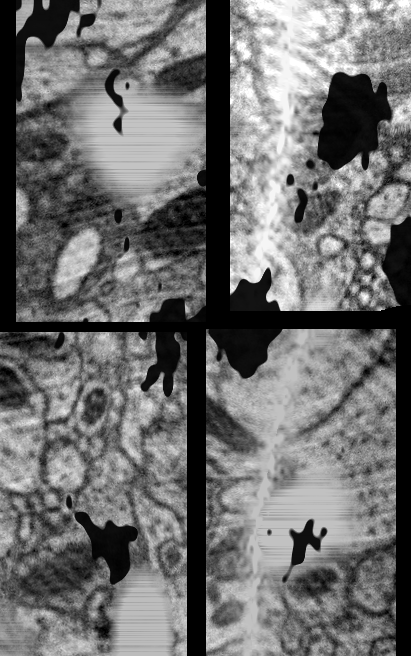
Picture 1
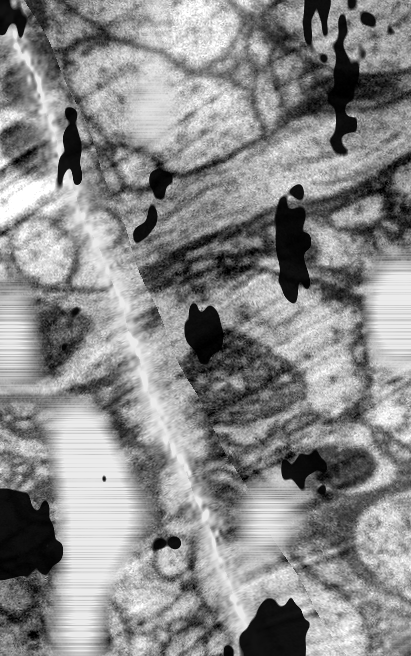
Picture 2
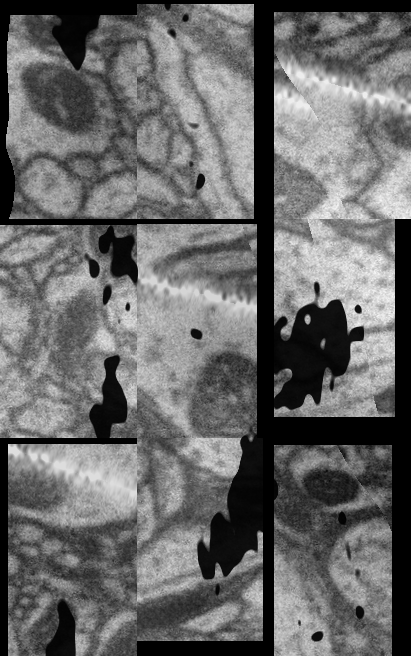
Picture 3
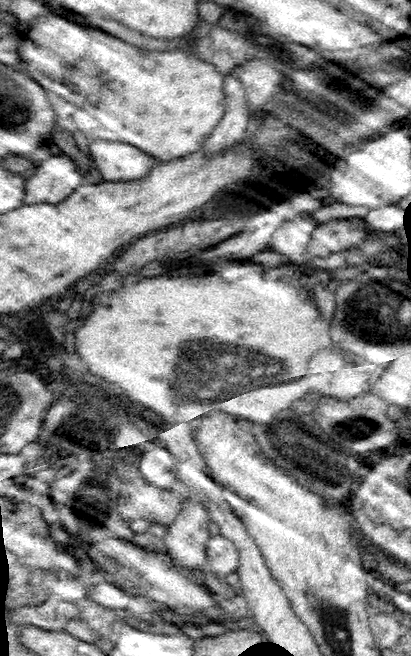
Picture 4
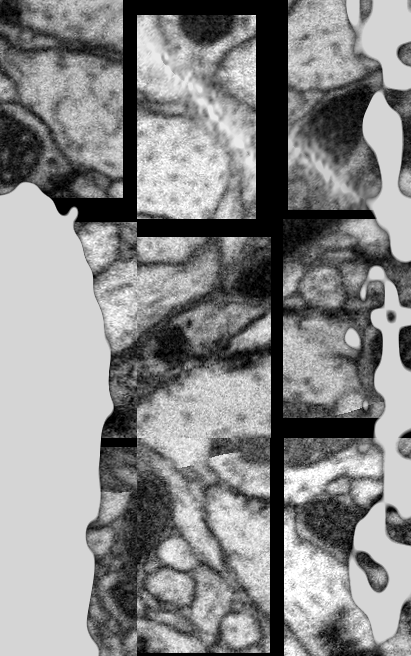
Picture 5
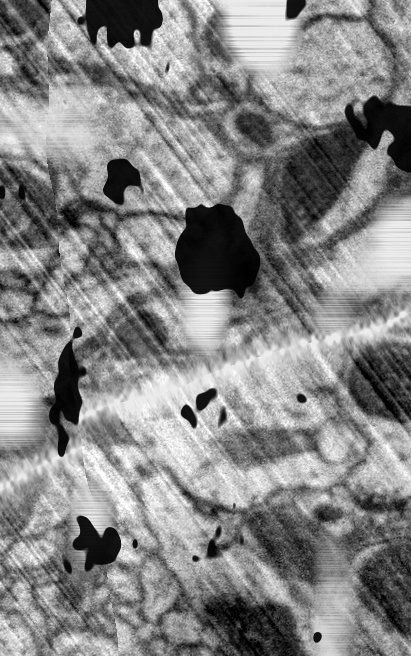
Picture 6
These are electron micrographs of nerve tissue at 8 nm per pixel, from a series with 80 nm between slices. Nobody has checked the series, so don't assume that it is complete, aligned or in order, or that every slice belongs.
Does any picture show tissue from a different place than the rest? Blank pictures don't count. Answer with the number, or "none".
1

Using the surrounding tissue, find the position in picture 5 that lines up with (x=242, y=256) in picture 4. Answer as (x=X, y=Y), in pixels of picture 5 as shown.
(x=260, y=342)

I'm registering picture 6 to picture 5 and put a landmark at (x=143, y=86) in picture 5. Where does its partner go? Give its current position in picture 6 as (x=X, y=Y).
(x=156, y=89)

